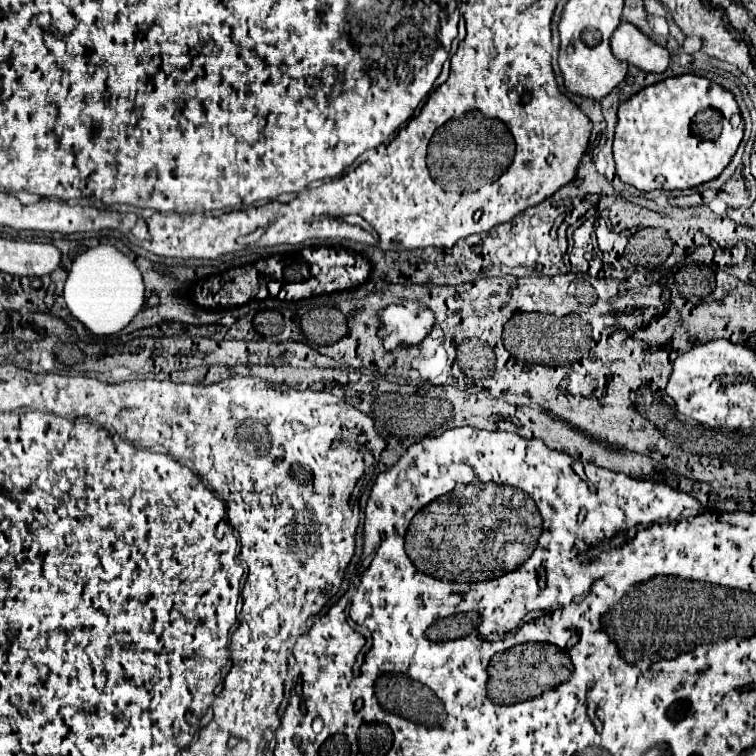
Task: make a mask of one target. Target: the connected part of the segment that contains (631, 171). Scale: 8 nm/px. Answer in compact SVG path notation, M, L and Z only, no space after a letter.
M696 75L668 77L618 107L614 133L616 175L640 191L702 185L728 167L742 141L742 131L744 121L730 91Z

